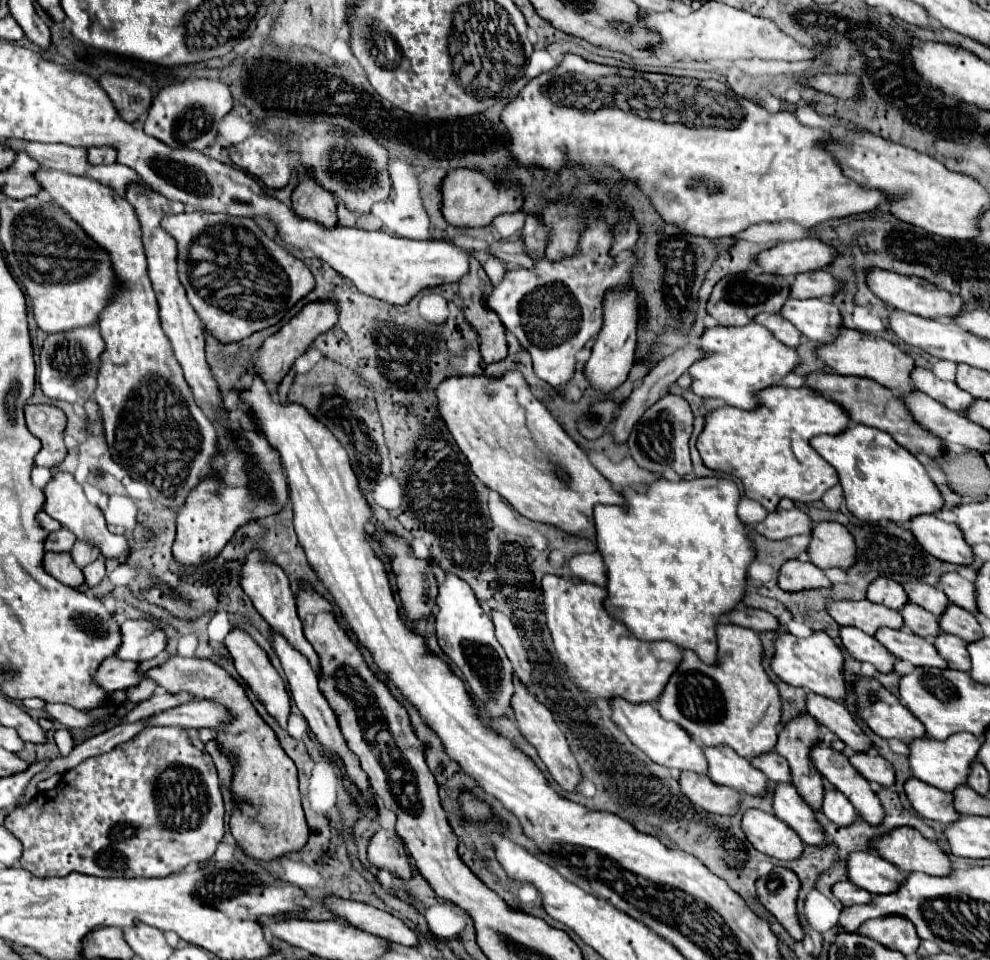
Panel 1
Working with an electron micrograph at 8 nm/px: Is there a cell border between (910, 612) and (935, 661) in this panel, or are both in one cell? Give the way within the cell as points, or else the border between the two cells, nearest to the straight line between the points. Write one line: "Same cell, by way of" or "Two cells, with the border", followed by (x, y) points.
Two cells, with the border (905, 627), (914, 632), (915, 635), (933, 641)

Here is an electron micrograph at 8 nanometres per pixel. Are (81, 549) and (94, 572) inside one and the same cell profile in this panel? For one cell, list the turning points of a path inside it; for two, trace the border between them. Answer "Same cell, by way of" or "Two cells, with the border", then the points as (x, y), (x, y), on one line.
Two cells, with the border (82, 569), (84, 569), (88, 564), (90, 564), (90, 562), (97, 560), (101, 555)

